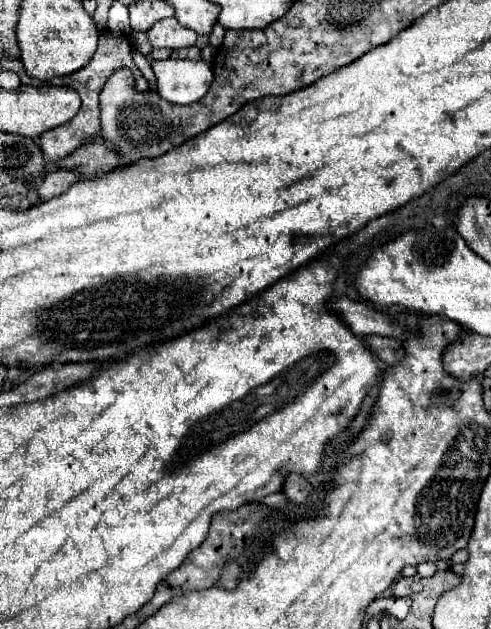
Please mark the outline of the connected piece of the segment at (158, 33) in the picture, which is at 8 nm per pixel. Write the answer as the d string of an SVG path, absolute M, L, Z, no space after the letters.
M165 18L161 22L157 22L149 32L149 42L153 48L169 48L169 50L177 50L177 48L189 48L195 44L197 34L189 28L183 28L177 18Z

